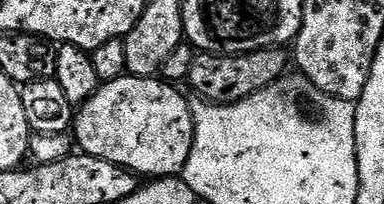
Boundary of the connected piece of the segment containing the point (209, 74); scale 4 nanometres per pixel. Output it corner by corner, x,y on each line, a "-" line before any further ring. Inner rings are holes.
262,47
259,51
246,51
240,55
224,55
222,53
195,53
191,64
187,67
187,83
196,91
198,98
213,103
235,103
238,99
249,97
263,87
276,82
275,79
283,71
283,66
289,63
289,59
282,55
282,50

